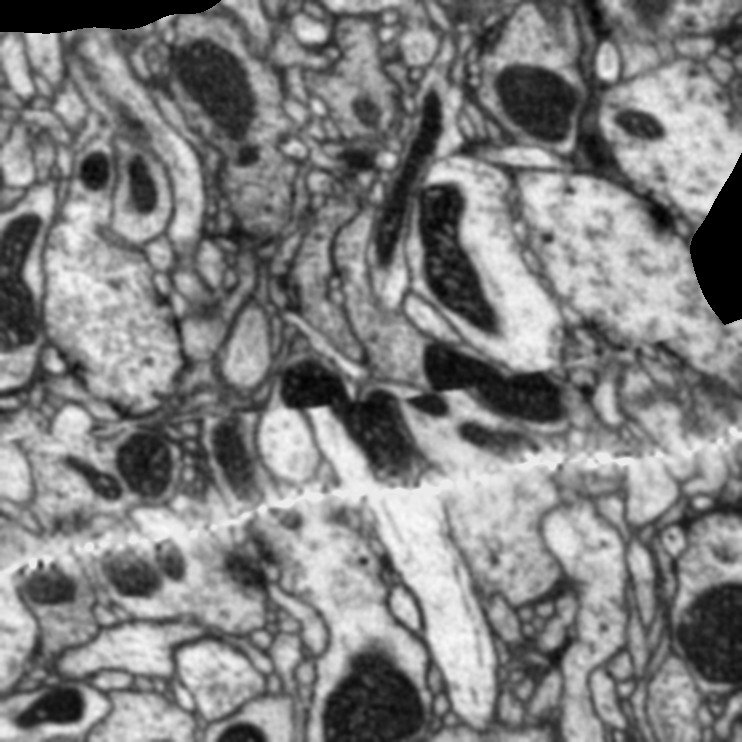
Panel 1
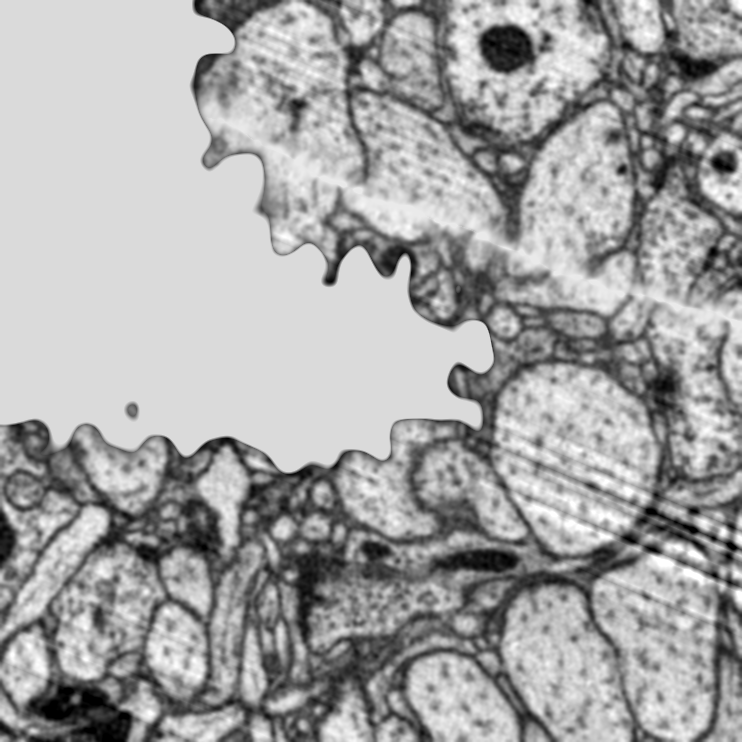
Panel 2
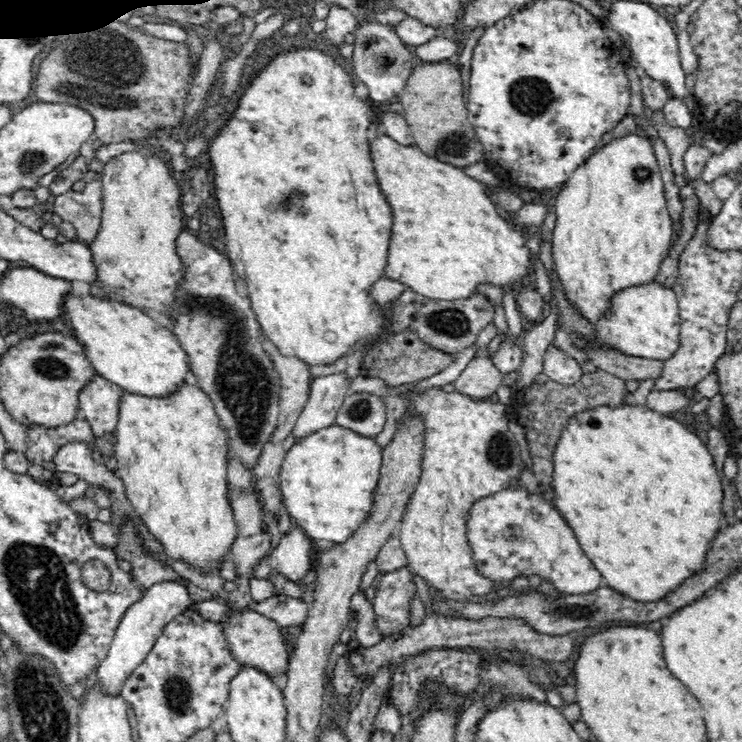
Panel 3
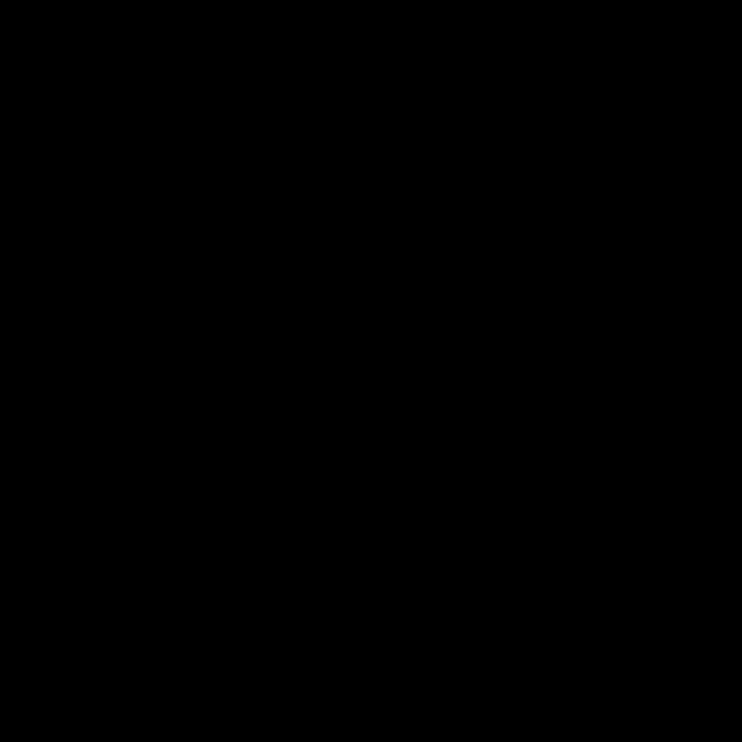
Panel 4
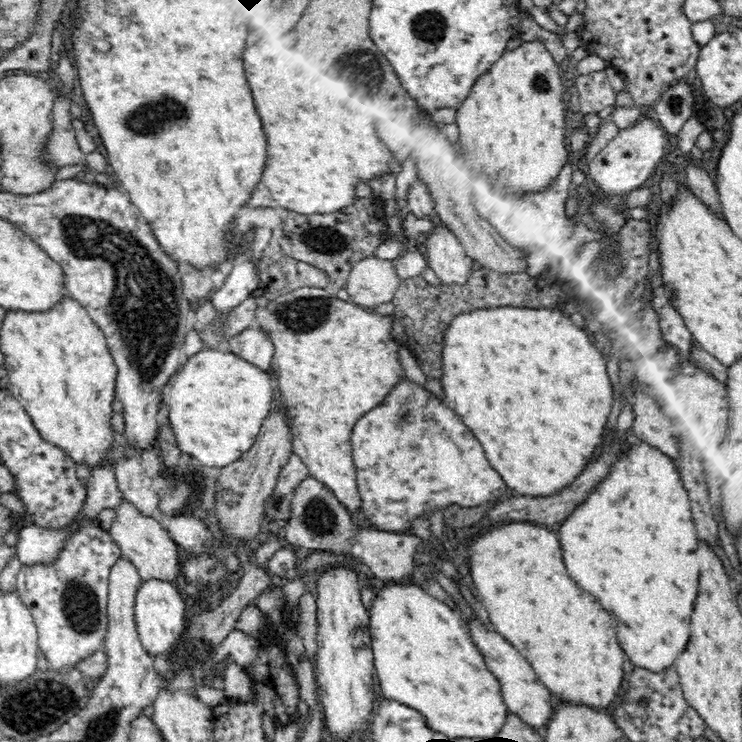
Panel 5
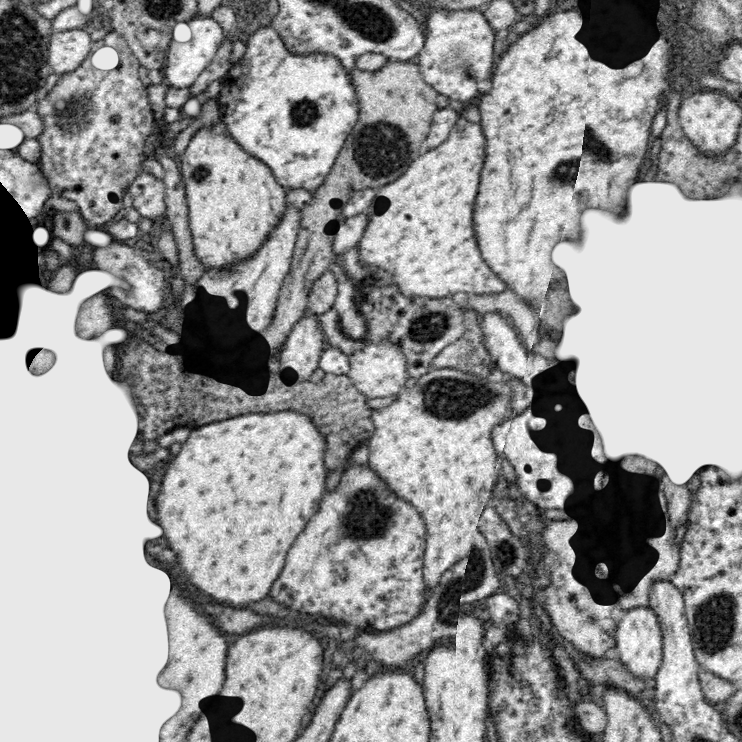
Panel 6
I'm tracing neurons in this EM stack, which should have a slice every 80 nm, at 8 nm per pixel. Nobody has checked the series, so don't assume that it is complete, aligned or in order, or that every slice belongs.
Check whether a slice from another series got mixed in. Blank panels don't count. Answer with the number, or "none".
1

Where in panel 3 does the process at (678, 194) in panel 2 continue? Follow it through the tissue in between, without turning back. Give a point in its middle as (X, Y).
(707, 284)

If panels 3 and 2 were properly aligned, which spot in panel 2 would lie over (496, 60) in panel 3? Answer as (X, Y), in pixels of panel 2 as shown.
(475, 11)

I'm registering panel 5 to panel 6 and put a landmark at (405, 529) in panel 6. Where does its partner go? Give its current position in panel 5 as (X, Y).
(363, 437)

